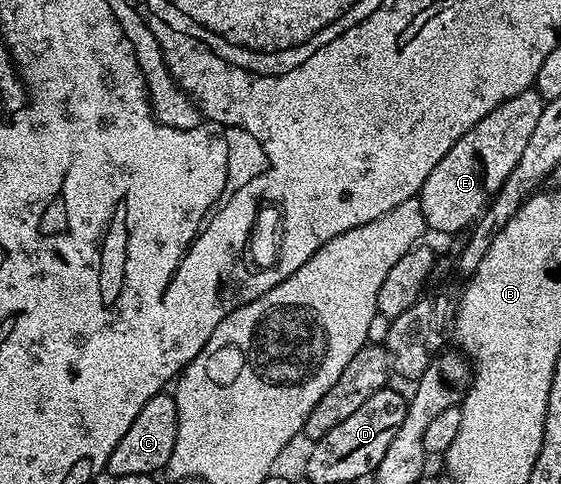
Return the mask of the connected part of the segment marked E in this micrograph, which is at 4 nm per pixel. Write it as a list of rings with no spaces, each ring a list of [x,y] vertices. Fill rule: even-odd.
[[[536,88],[524,89],[519,91],[519,95],[511,95],[511,99],[499,103],[491,115],[483,115],[483,119],[479,119],[479,123],[475,123],[475,127],[471,127],[471,131],[467,131],[467,135],[463,135],[463,139],[459,139],[459,143],[455,143],[451,151],[439,159],[439,163],[435,163],[435,171],[427,175],[427,183],[423,183],[419,194],[423,219],[432,232],[434,229],[437,233],[464,234],[481,218],[499,187],[503,187],[507,175],[515,171],[515,163],[519,163],[519,155],[523,155],[531,134],[535,132],[535,126],[539,124],[539,115],[543,115],[545,103],[545,98],[537,94]]]

